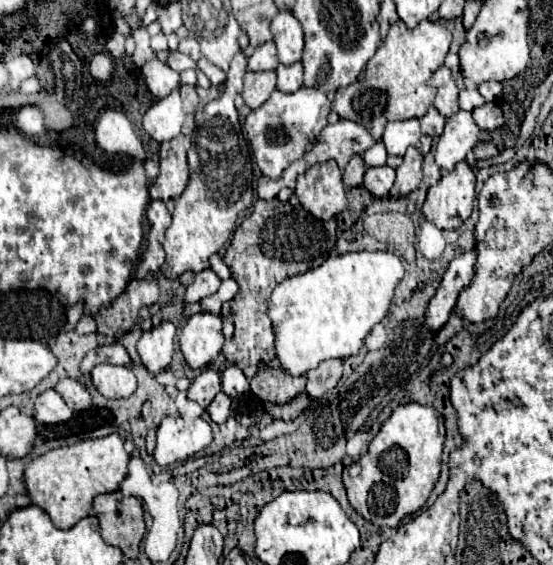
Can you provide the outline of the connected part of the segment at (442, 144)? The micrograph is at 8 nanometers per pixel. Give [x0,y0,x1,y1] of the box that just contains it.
[435,111,481,171]

